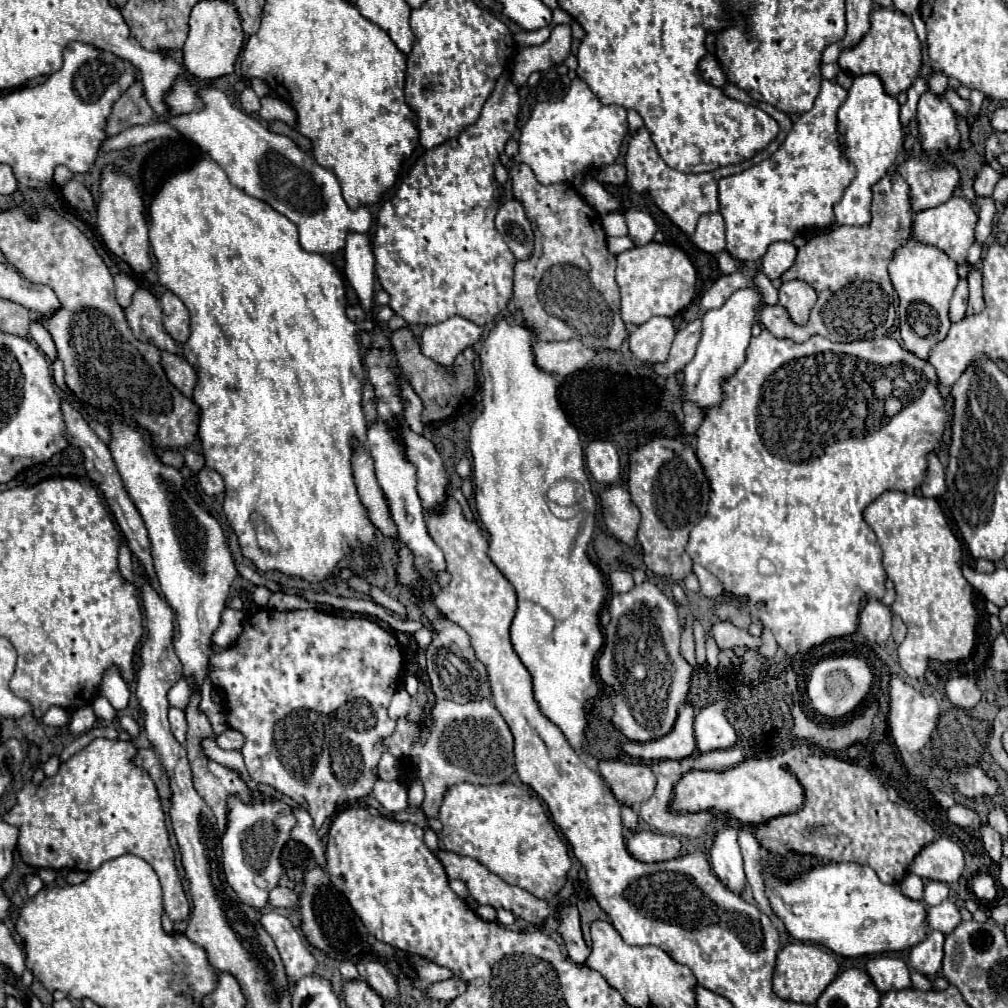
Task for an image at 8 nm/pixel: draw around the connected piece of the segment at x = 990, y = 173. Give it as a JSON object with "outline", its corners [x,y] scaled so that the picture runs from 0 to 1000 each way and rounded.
{"outline":[[[977,164],[977,166],[971,170],[969,178],[967,178],[967,184],[965,184],[967,191],[969,191],[969,193],[975,193],[975,195],[983,195],[983,193],[985,193],[985,186],[987,186],[987,182],[989,182],[993,176],[995,176],[995,172],[989,172],[989,170],[983,168],[981,164]]]}

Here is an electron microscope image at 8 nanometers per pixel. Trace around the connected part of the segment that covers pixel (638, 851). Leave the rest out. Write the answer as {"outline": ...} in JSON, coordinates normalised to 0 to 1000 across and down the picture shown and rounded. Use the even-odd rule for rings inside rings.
{"outline":[[[636,824],[622,834],[622,842],[630,852],[640,856],[650,856],[650,854],[670,852],[676,844],[676,836],[672,830],[666,828]]]}

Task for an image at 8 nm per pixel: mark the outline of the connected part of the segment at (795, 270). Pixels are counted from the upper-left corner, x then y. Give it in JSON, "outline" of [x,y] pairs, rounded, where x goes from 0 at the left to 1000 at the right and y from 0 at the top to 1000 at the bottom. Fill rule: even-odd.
{"outline":[[[882,170],[876,178],[872,178],[866,184],[866,201],[864,201],[864,221],[858,225],[852,223],[834,223],[828,225],[822,231],[807,235],[799,245],[793,247],[789,263],[777,273],[777,277],[797,277],[811,289],[811,299],[805,307],[803,318],[799,322],[789,322],[785,318],[781,307],[777,305],[763,305],[759,303],[753,309],[753,318],[773,336],[785,336],[789,340],[797,340],[807,332],[820,334],[822,338],[856,338],[856,336],[868,336],[880,332],[880,328],[888,320],[888,287],[884,283],[880,265],[884,261],[884,255],[888,253],[888,247],[896,245],[896,239],[900,239],[902,223],[906,219],[906,207],[904,207],[904,188],[900,180],[890,170]]]}

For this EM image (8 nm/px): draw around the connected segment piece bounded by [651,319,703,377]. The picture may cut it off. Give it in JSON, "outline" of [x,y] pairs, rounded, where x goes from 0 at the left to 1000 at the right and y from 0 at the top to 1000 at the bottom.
{"outline":[[[689,316],[680,326],[672,328],[664,356],[658,362],[646,362],[646,364],[652,366],[652,370],[658,374],[666,374],[670,368],[678,366],[678,362],[682,362],[682,358],[686,358],[686,354],[689,352],[689,342],[693,342],[695,328],[697,328],[695,316]]]}

